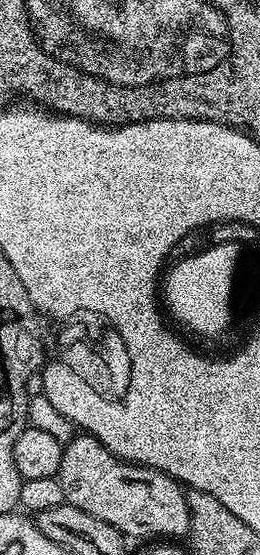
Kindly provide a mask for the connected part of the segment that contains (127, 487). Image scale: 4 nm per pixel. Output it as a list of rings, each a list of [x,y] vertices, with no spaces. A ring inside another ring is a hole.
[[[88,434],[74,435],[73,441],[64,445],[63,462],[56,477],[61,481],[65,503],[75,506],[79,510],[87,510],[95,518],[115,526],[126,538],[132,536],[153,536],[149,538],[177,538],[185,536],[189,531],[188,498],[186,489],[178,484],[173,477],[154,468],[147,468],[144,464],[130,464],[128,460],[121,460],[103,442],[99,442]]]

